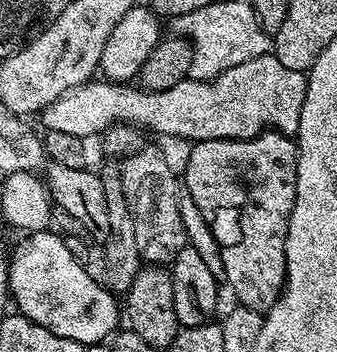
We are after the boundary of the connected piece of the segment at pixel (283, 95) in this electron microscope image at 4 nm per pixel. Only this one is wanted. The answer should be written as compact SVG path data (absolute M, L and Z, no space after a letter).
M266 53L245 63L237 63L237 67L229 67L212 81L188 79L160 93L152 93L131 83L115 84L106 79L86 81L43 110L42 128L92 139L98 133L99 136L106 134L112 125L118 123L152 129L163 137L184 137L187 143L213 139L240 141L268 130L295 135L299 132L306 90L306 72L284 67L281 59Z

